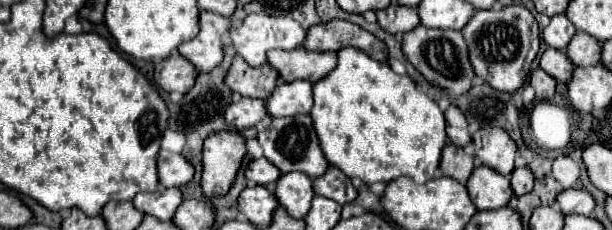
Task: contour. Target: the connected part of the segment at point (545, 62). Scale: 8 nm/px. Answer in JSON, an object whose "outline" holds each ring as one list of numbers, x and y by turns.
{"outline":[[551,47,541,55,539,67,545,73,549,73,555,81,561,81,561,83,567,83,569,77,573,75,573,69,575,69,575,65,569,61,569,57,563,51,551,49]]}

